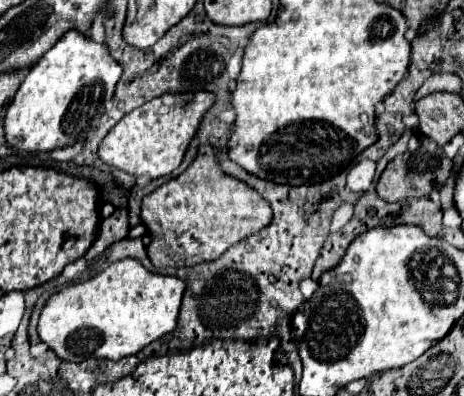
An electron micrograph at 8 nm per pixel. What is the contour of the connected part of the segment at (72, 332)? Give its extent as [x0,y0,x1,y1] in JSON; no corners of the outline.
[39,258,185,362]

